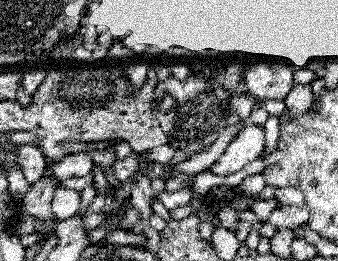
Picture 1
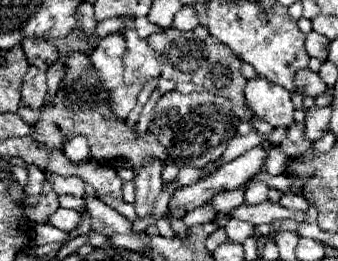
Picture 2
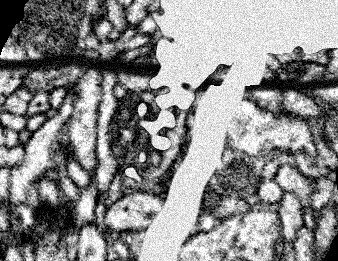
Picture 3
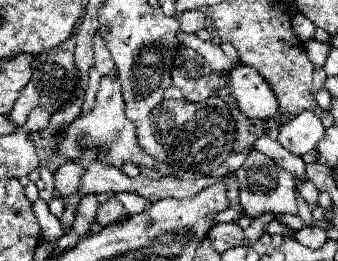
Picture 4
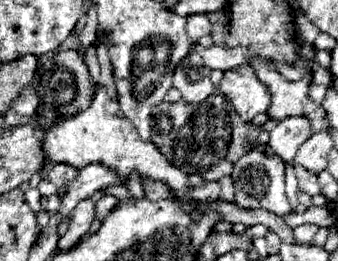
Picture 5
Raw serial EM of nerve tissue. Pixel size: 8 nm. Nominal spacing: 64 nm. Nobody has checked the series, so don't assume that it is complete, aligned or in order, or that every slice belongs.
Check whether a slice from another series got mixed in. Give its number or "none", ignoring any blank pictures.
none

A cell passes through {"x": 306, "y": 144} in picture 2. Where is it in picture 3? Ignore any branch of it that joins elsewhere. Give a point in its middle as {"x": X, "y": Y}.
{"x": 84, "y": 211}

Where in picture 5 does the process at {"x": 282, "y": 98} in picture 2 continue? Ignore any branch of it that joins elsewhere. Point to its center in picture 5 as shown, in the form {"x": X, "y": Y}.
{"x": 249, "y": 95}

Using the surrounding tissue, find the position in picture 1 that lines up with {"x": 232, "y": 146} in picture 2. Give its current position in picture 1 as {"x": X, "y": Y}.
{"x": 226, "y": 136}

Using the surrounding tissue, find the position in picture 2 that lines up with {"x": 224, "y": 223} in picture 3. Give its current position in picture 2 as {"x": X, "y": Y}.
{"x": 236, "y": 50}

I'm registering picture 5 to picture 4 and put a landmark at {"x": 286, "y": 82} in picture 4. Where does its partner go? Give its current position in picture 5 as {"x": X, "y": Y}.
{"x": 287, "y": 81}

